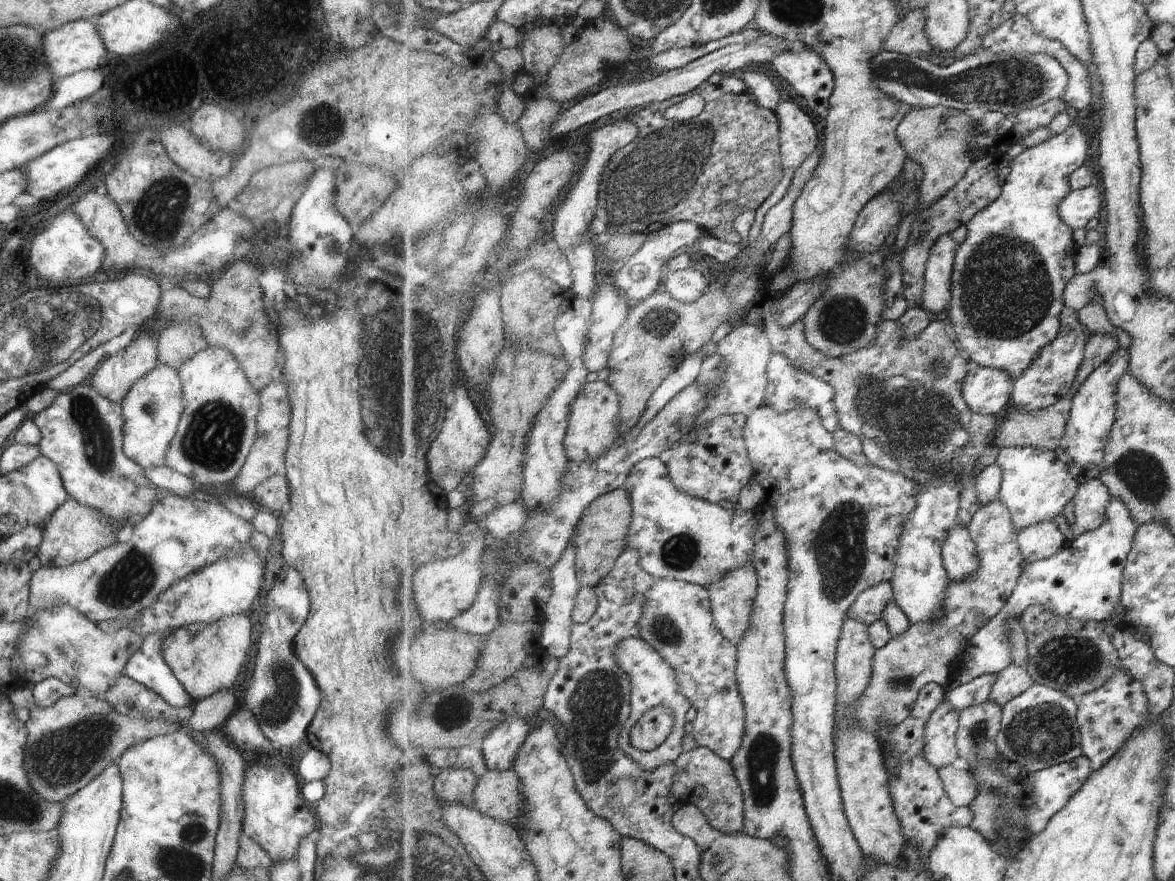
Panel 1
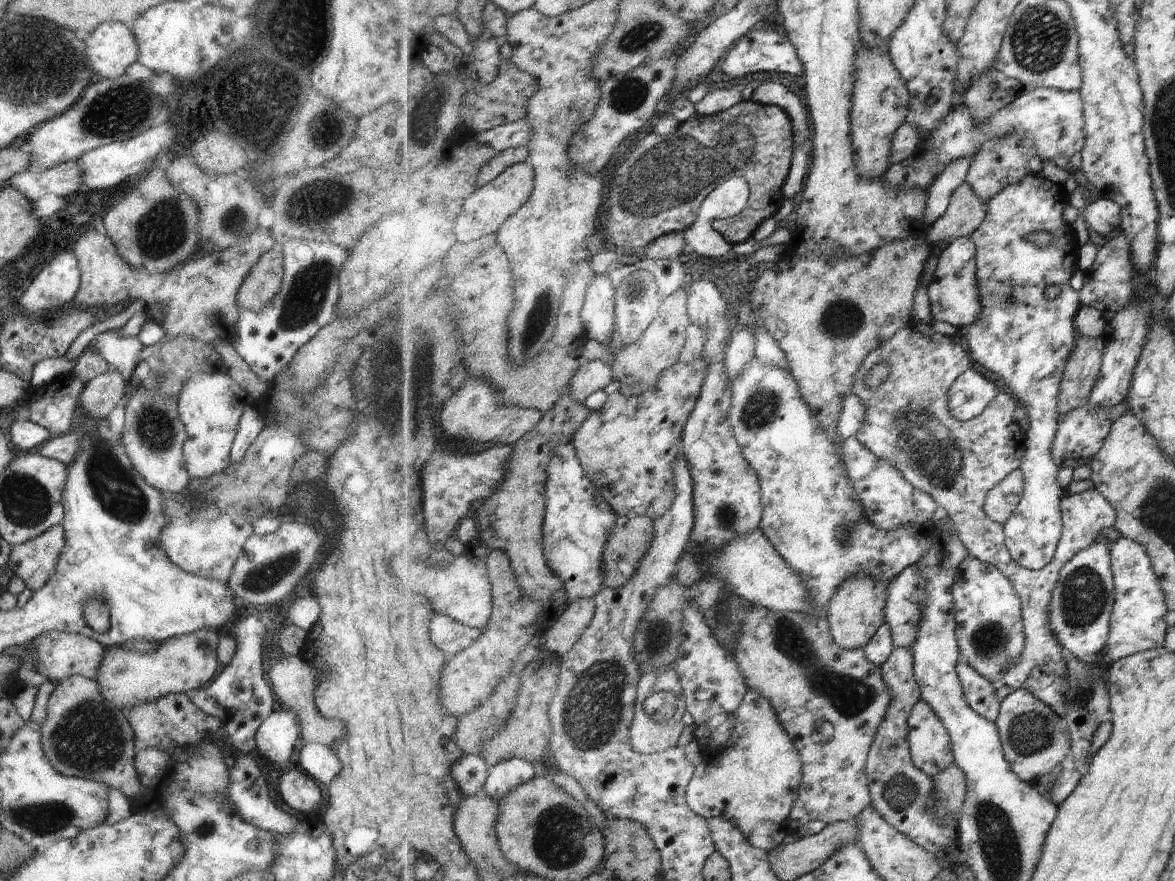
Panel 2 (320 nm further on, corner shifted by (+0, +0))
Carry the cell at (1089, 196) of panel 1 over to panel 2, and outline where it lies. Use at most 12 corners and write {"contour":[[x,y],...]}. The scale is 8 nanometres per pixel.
{"contour":[[1105,198],[1080,215],[1100,236],[1122,223],[1119,204]]}

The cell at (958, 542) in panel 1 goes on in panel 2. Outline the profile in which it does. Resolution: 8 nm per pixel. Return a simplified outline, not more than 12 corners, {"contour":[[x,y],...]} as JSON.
{"contour":[[972,555],[953,596],[963,660],[995,684],[1025,651],[1020,597]]}

